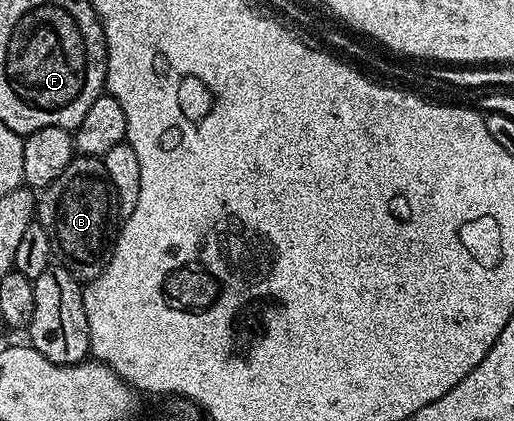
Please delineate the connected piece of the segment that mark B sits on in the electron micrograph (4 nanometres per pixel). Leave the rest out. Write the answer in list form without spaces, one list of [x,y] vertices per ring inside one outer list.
[[[75,155],[74,160],[52,182],[48,187],[41,189],[36,200],[36,220],[44,226],[52,245],[52,252],[60,259],[61,267],[68,269],[72,278],[76,278],[78,283],[85,286],[91,284],[106,269],[106,264],[110,260],[112,251],[112,233],[115,231],[114,220],[116,221],[116,200],[112,195],[110,187],[110,175],[106,169],[105,159],[96,156]]]

